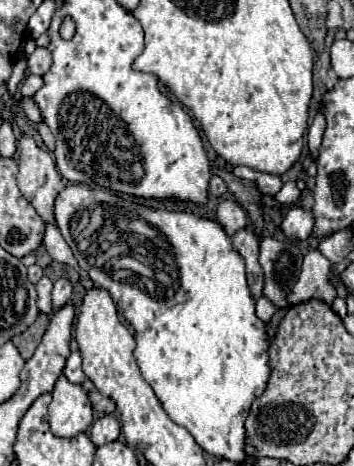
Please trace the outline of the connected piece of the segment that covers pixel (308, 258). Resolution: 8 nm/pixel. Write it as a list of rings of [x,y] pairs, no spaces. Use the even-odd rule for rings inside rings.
[[[317,249],[309,251],[305,255],[299,281],[295,283],[295,289],[291,291],[291,305],[297,305],[309,299],[319,299],[331,305],[333,299],[337,297],[337,291],[328,280],[329,269],[331,269],[329,259]]]

